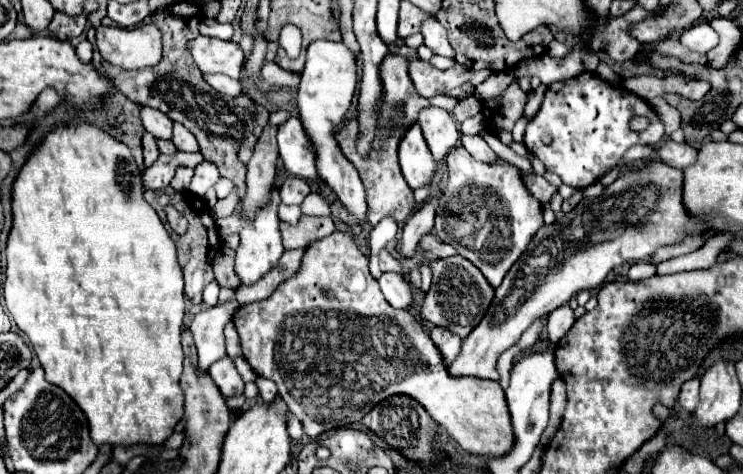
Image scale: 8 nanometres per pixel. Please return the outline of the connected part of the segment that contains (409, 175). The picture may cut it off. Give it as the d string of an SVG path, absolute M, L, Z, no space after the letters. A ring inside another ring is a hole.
M417 123L407 129L405 137L399 143L399 163L405 181L413 191L431 185L437 173L437 163L431 157L431 151L425 145L425 139Z

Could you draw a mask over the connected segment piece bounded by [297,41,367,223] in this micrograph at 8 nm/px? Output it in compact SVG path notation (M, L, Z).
M313 41L307 47L307 63L305 71L301 73L301 83L297 89L297 107L301 113L301 123L315 145L317 169L321 179L337 193L347 213L351 213L357 219L357 223L365 223L367 199L363 183L359 179L359 173L345 159L335 141L335 131L339 129L339 123L351 105L355 87L357 87L357 61L347 45L333 41Z

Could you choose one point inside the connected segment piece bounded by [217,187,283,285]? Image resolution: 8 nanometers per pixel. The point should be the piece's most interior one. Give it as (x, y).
(260, 249)

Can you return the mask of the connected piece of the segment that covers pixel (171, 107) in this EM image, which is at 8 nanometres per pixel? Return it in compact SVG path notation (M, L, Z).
M173 3L165 7L165 11L149 15L145 23L153 23L163 33L163 61L157 67L147 67L139 71L119 71L113 73L111 65L103 65L101 71L107 71L115 77L117 89L139 107L153 107L165 113L171 121L185 125L195 139L199 141L201 153L207 161L215 163L221 177L231 179L237 185L239 201L245 197L245 165L239 161L237 151L241 145L253 147L269 119L269 111L263 105L253 103L245 93L237 97L223 95L209 87L201 71L197 69L191 53L187 51L187 41L199 35L199 21L203 19L203 11L197 3Z

